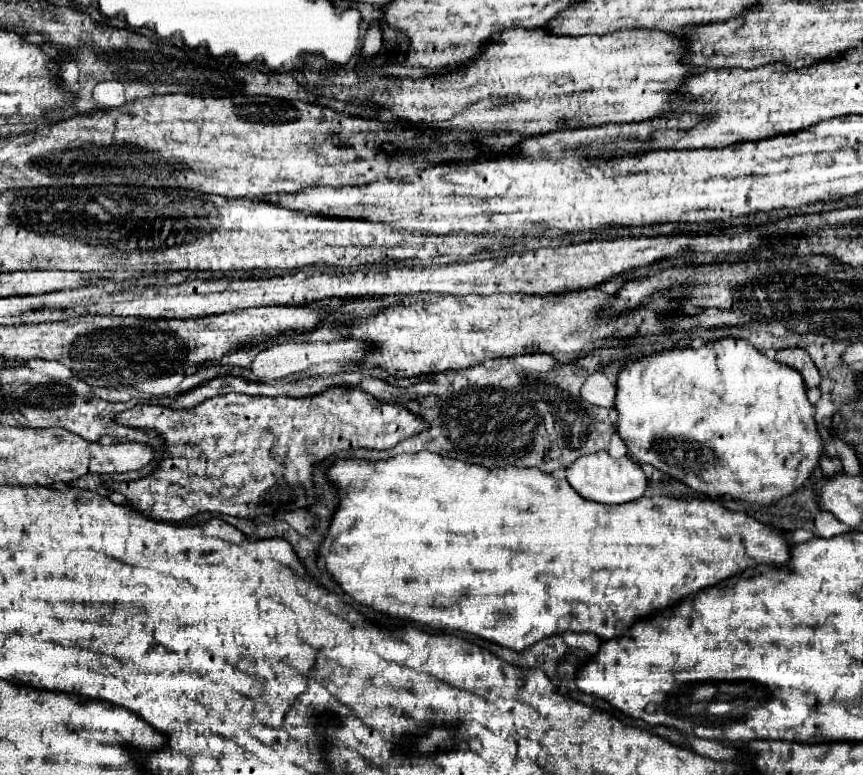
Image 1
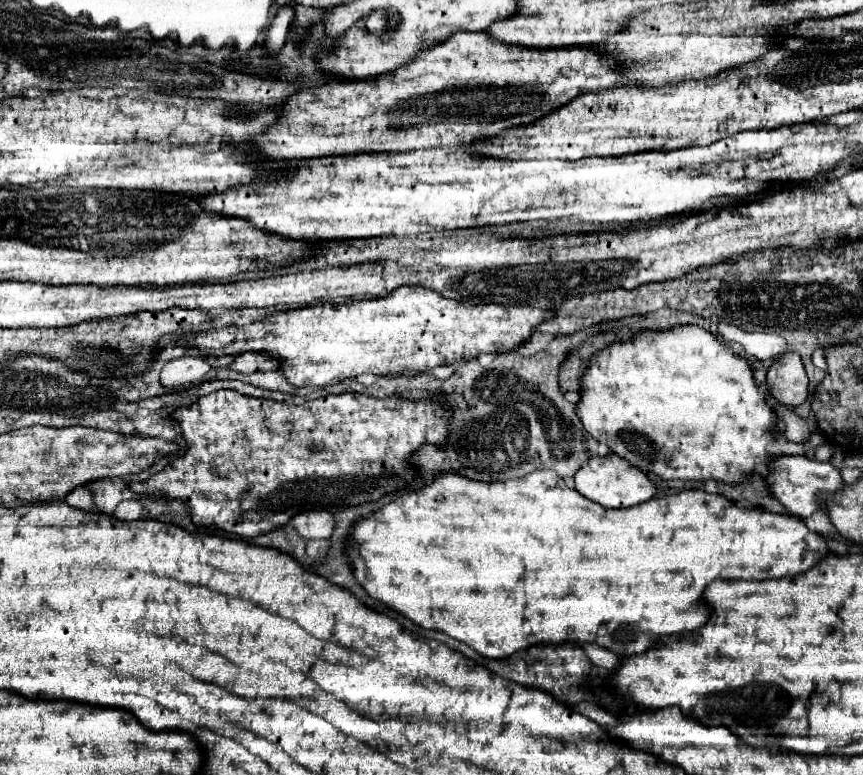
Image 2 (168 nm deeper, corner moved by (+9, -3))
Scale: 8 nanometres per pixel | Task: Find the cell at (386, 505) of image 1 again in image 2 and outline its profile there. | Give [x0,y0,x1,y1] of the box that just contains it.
[351,469,829,659]

